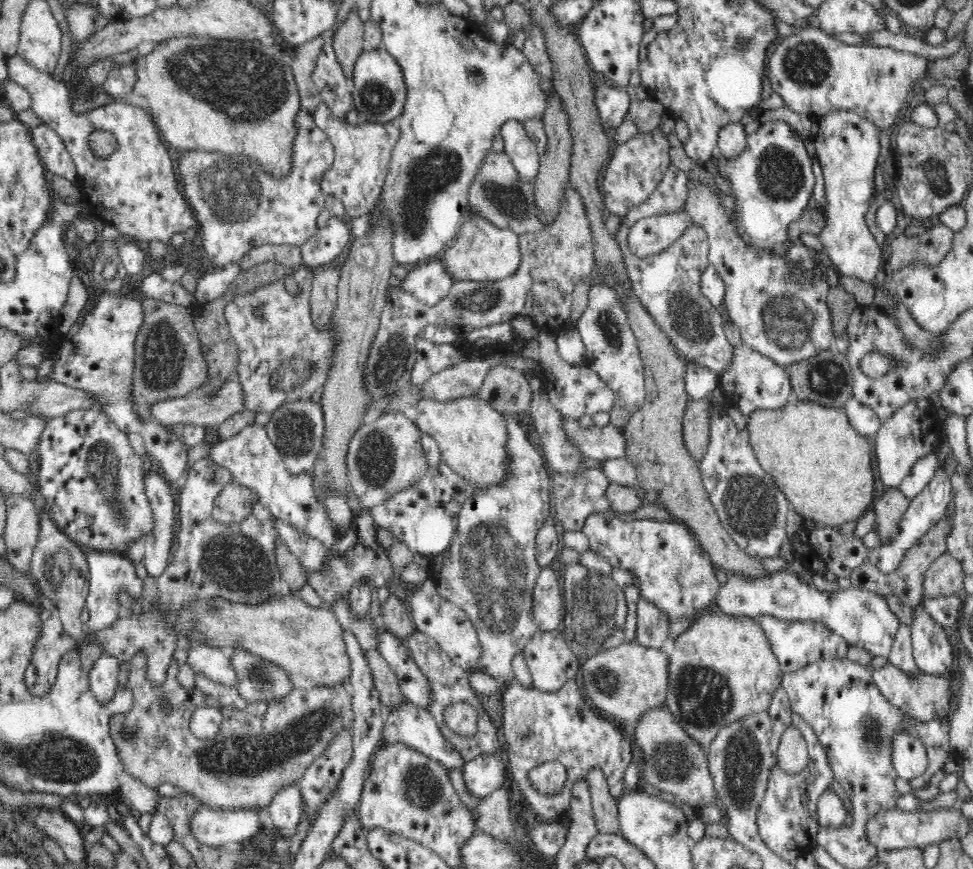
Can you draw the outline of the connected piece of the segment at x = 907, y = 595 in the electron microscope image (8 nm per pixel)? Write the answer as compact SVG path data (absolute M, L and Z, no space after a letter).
M944 516L936 522L922 538L906 550L900 566L888 573L886 580L892 588L892 594L896 594L898 600L911 607L920 604L925 572L932 562L947 550L946 537L953 521L954 516Z

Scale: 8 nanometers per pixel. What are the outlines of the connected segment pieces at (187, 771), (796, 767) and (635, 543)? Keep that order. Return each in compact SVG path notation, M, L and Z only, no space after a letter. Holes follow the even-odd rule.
M136 651L131 658L128 685L132 689L134 699L132 710L126 711L123 715L116 715L111 720L112 739L124 763L124 769L150 789L156 790L161 783L171 783L185 792L201 797L203 804L210 808L246 810L268 806L276 796L276 792L299 782L304 772L307 772L308 766L324 753L340 730L350 731L354 724L355 710L352 709L351 701L353 694L346 692L340 684L331 687L316 686L311 690L294 688L279 702L267 704L268 709L263 716L256 716L256 738L254 718L245 710L236 713L235 710L227 709L218 735L212 740L201 740L192 733L189 723L193 712L202 707L205 699L205 707L214 706L212 697L196 688L193 692L188 692L186 686L180 685L176 677L179 666L174 659L167 668L169 681L164 682L162 686L154 685L146 677L148 674L146 660L148 655L144 651ZM163 696L171 698L172 701L161 702ZM166 704L171 707L169 712L163 711Z
M790 726L781 737L775 766L784 773L796 774L807 768L808 760L809 749L805 737L798 728Z
M608 510L590 514L585 520L582 532L588 537L589 549L592 552L608 558L613 567L632 570L641 584L639 586L640 598L646 599L648 603L652 603L660 611L664 611L664 616L668 621L672 622L682 617L694 620L714 605L720 583L714 575L711 556L704 551L699 540L696 540L686 524L675 520L669 522L656 522L656 520L622 522L622 520L618 520L615 512Z

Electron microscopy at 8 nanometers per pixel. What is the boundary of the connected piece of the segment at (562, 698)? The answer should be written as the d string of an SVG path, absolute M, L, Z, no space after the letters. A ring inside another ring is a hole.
M516 679L506 681L508 688L502 696L502 705L510 776L514 782L518 782L522 795L528 798L527 802L532 804L532 808L540 816L565 824L566 814L568 810L571 811L575 784L580 780L587 780L588 772L592 768L600 768L604 772L614 799L619 800L625 795L624 776L630 768L630 758L633 756L630 754L630 742L620 734L622 730L618 730L614 722L609 722L609 718L590 710L574 679L567 680L560 690L554 692L541 691L534 686L530 690L522 688ZM551 761L564 765L567 778L562 792L547 796L537 792L528 779L528 774L536 766Z

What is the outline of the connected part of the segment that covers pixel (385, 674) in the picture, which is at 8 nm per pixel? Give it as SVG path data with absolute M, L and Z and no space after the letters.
M378 649L364 651L368 666L370 667L372 678L379 692L382 705L390 710L396 710L402 706L405 696L399 689L398 677L385 658L378 652Z

